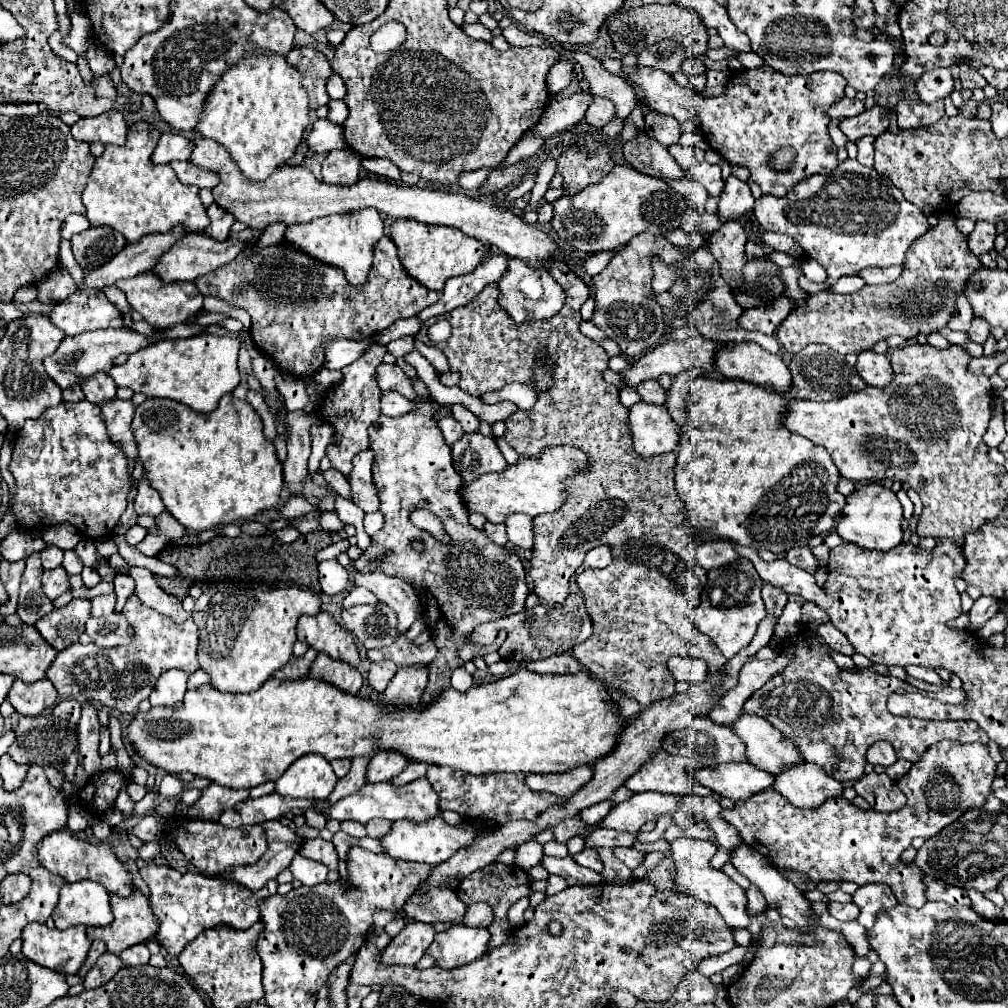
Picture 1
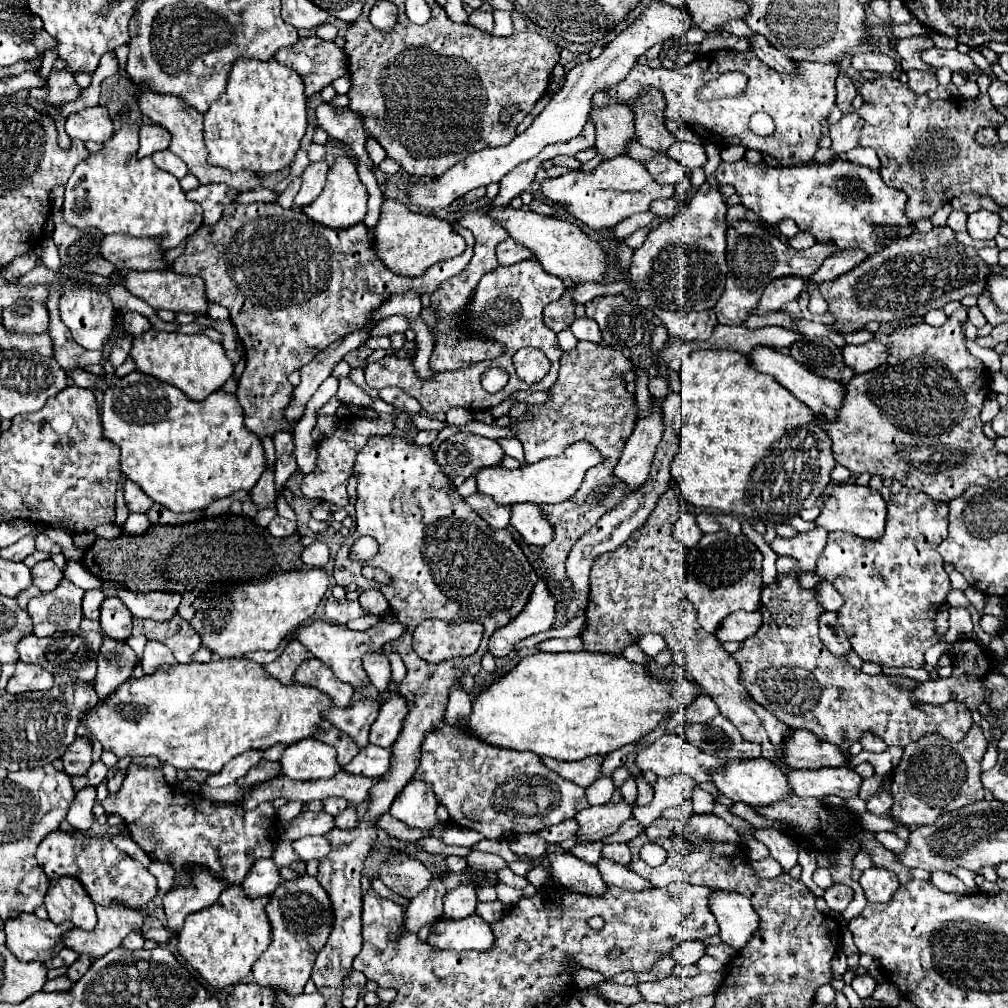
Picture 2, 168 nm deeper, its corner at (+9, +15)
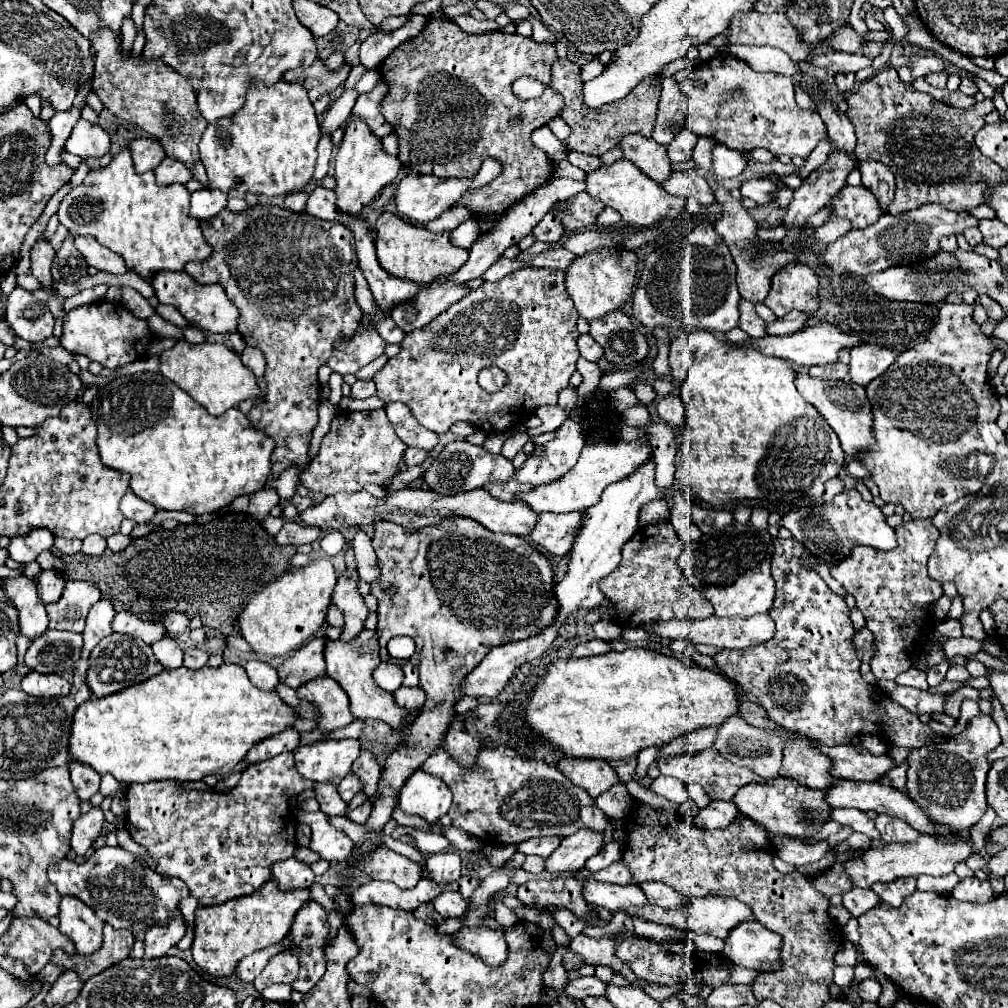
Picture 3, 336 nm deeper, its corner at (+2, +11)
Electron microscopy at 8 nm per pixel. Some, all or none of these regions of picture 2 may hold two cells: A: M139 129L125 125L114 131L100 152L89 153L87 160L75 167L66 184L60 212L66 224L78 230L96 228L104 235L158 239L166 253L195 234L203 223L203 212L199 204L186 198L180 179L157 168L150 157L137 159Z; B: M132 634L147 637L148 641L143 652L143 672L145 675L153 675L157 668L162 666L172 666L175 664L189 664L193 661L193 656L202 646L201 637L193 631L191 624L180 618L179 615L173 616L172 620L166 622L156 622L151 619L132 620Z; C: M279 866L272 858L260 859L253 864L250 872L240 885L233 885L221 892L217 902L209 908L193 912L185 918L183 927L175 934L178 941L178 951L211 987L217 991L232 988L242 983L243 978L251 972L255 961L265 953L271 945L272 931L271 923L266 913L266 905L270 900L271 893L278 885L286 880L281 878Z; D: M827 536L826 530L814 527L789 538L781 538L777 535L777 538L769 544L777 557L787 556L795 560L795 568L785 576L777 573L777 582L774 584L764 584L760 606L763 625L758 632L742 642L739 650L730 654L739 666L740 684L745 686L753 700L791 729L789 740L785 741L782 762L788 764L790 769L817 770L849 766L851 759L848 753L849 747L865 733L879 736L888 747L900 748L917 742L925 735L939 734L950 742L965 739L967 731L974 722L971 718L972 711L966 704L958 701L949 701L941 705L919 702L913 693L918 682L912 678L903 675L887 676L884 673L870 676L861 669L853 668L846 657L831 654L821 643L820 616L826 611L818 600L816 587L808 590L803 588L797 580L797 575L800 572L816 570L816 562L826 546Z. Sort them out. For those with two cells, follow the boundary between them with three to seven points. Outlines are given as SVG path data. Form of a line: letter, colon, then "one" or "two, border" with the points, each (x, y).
A: one
B: two, border (148, 640), (157, 639), (162, 642), (177, 662)
C: two, border (239, 886), (248, 897), (261, 895), (269, 897)
D: two, border (791, 729), (808, 729), (821, 740), (834, 743), (847, 752)

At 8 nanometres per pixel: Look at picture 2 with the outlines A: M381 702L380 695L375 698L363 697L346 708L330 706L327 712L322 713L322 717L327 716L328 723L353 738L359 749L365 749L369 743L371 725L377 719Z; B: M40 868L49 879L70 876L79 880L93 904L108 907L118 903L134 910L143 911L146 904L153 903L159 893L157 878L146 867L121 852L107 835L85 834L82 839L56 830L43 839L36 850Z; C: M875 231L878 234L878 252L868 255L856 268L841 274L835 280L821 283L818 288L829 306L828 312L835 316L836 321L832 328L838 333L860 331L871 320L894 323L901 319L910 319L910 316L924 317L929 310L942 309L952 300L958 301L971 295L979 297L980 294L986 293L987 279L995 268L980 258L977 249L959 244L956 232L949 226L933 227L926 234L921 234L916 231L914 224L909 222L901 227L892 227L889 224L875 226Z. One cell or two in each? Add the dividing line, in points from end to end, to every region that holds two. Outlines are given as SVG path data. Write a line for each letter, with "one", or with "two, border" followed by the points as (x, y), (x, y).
A: one
B: one
C: two, border (915, 230), (910, 236), (901, 238), (879, 249)

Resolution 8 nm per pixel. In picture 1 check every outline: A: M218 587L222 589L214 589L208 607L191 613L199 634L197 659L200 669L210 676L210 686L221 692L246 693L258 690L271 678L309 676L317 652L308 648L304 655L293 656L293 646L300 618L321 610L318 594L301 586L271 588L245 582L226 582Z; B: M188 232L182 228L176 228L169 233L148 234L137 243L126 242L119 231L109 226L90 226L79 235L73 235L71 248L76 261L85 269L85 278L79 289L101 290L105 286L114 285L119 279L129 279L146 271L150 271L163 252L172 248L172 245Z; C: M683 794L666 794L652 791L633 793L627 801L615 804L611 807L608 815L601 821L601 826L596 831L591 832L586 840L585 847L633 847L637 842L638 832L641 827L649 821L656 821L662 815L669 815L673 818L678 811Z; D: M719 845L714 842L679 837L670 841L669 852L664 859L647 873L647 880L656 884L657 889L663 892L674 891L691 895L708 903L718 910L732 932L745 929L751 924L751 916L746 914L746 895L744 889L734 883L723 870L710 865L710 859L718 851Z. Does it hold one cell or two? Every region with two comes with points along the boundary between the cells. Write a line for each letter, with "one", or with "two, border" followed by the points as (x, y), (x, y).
A: two, border (293, 656), (272, 675), (273, 677)
B: two, border (127, 242), (108, 262), (91, 268), (86, 273)
C: two, border (601, 826), (625, 830), (631, 833), (637, 832)
D: two, border (668, 855), (672, 861), (672, 868), (670, 870), (672, 882), (679, 891)

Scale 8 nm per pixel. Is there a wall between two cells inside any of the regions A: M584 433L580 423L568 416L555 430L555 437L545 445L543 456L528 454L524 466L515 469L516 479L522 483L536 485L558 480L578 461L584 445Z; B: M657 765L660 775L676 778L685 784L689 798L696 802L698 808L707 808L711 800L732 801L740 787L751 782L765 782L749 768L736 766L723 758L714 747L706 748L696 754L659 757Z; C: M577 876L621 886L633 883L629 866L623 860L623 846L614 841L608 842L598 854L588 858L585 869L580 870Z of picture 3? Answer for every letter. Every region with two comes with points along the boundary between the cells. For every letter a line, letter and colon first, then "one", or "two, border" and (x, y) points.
A: one
B: two, border (687, 784), (691, 782), (697, 783), (711, 799)
C: two, border (622, 859), (617, 859), (597, 871), (585, 869)

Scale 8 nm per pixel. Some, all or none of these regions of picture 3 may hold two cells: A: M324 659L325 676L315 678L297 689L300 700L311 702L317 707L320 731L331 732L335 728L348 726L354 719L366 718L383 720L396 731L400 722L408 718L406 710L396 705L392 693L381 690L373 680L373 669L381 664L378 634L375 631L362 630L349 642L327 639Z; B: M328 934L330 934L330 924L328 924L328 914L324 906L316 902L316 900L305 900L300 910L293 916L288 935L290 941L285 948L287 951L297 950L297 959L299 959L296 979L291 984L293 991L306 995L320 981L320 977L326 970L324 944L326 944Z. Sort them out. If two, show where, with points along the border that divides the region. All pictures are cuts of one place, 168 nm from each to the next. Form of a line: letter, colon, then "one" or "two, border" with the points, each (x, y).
A: two, border (326, 673), (344, 690), (349, 700), (349, 710), (354, 718)
B: one

